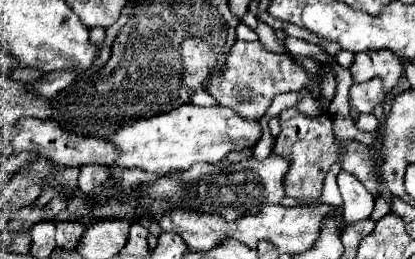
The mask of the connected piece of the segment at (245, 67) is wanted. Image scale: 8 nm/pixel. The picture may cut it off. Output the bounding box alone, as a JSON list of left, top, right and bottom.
[207,41,315,121]

